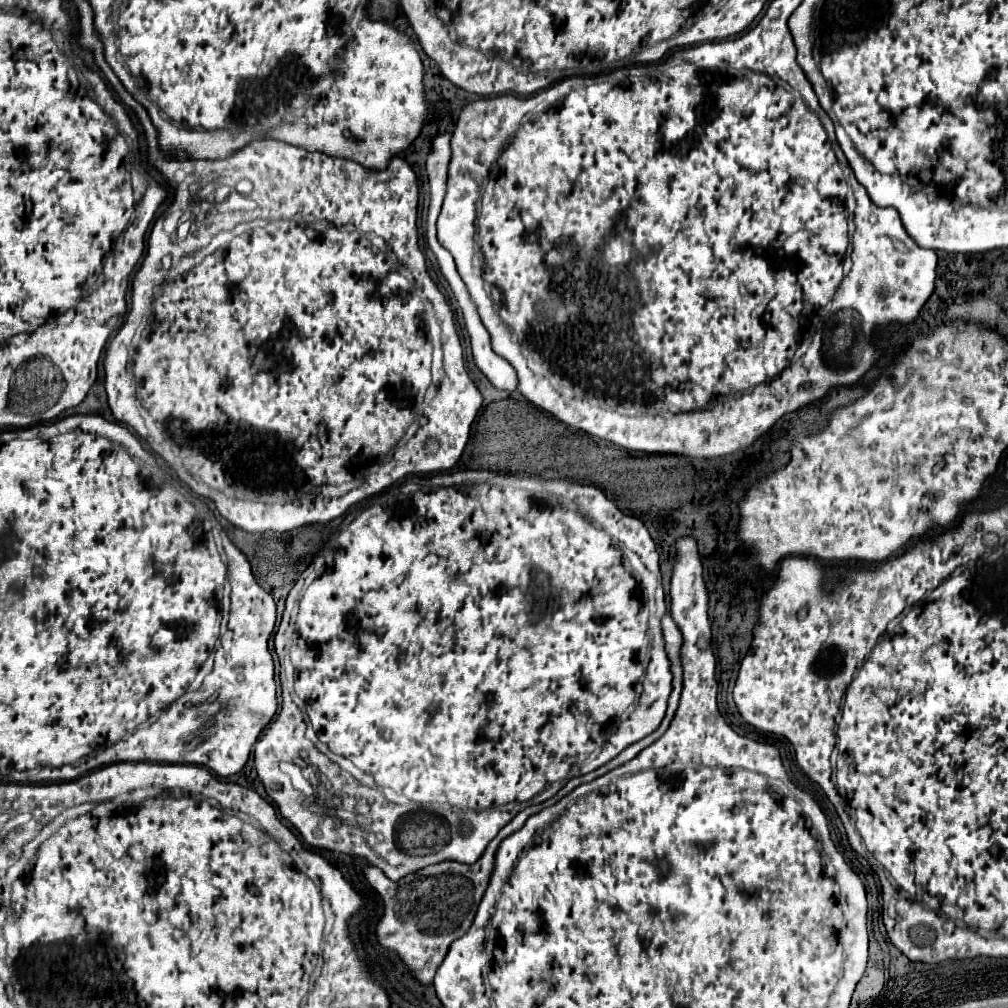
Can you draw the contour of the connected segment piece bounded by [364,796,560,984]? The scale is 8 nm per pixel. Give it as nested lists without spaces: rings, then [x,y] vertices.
[[[552,796],[550,800],[546,800],[542,804],[526,806],[522,812],[518,812],[514,816],[514,820],[508,822],[508,826],[504,826],[498,832],[498,836],[488,844],[482,858],[474,864],[440,862],[436,866],[428,866],[420,872],[414,872],[412,876],[406,876],[400,882],[392,882],[388,876],[384,876],[384,872],[380,868],[374,868],[374,866],[366,868],[364,872],[366,872],[368,882],[384,900],[384,916],[376,928],[378,942],[384,948],[396,952],[420,982],[430,984],[436,974],[436,968],[444,960],[450,944],[456,938],[464,936],[464,932],[470,928],[470,924],[476,916],[478,904],[480,904],[480,900],[488,888],[490,876],[494,872],[496,850],[498,850],[500,842],[506,836],[510,836],[512,832],[520,830],[532,814],[556,804],[558,800],[560,800],[558,796]]]

